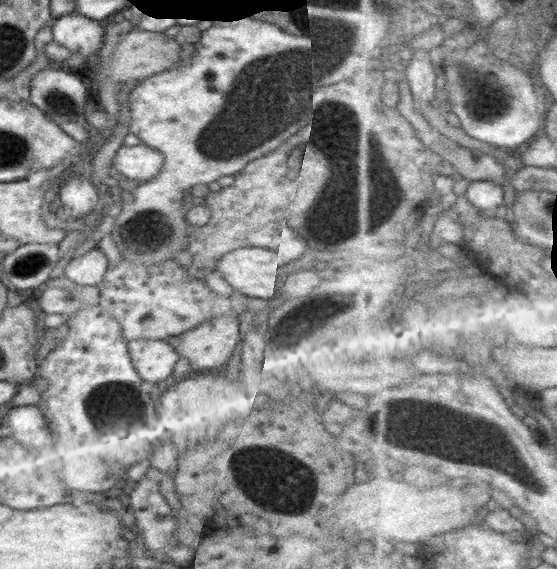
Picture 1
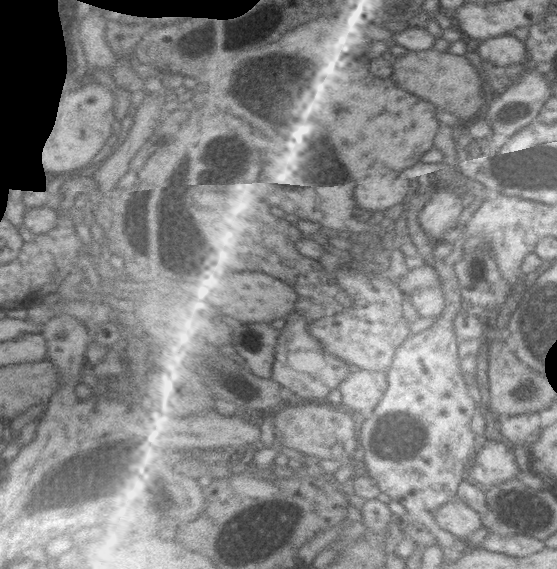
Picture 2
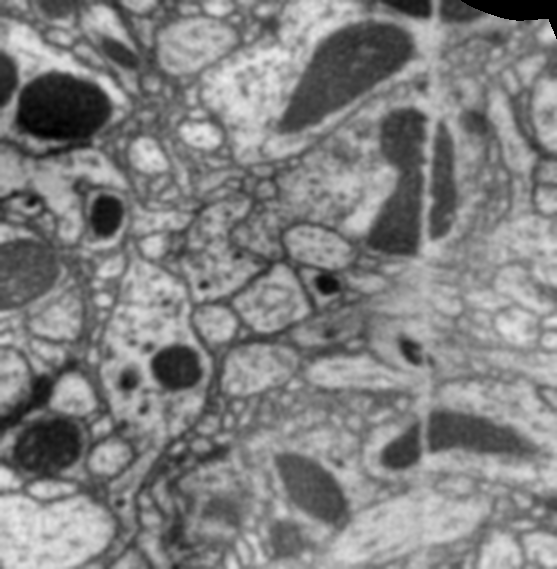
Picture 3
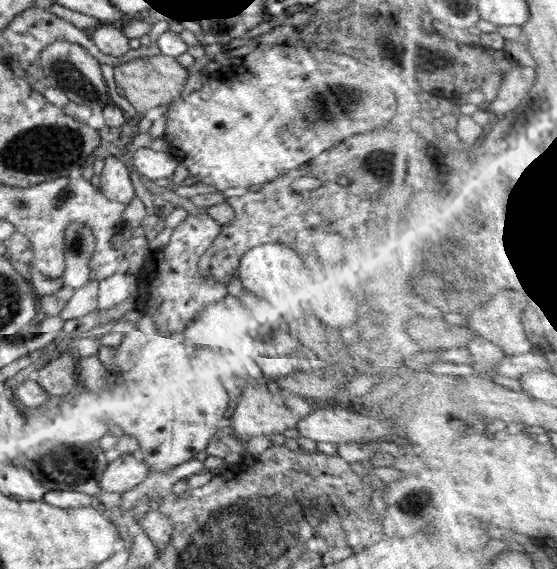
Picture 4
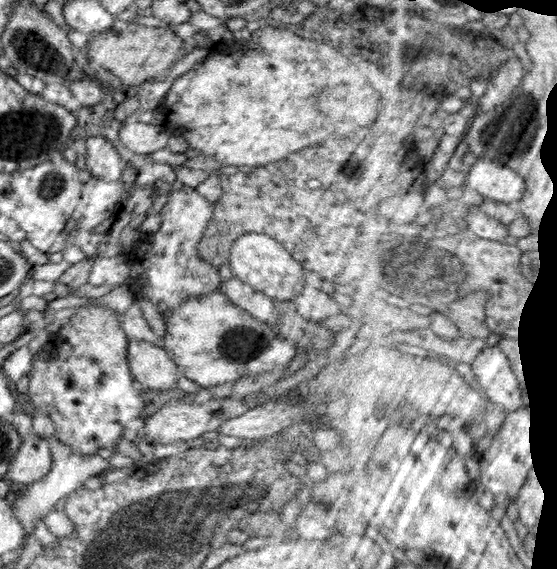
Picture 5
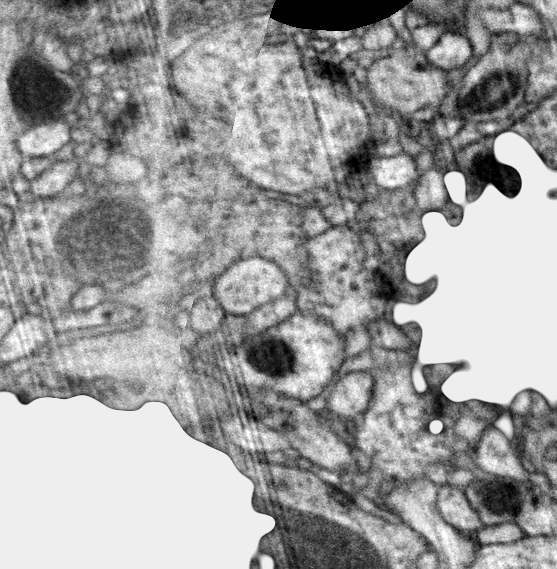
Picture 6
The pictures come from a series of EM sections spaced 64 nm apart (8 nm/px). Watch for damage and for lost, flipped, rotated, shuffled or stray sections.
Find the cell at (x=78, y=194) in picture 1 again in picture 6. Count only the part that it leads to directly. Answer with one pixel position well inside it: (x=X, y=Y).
(x=432, y=190)

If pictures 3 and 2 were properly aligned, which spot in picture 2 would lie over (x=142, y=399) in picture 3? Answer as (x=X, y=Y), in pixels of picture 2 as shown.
(x=431, y=466)

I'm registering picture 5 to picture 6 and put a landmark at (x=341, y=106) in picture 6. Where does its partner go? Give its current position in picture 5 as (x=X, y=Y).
(x=203, y=79)

